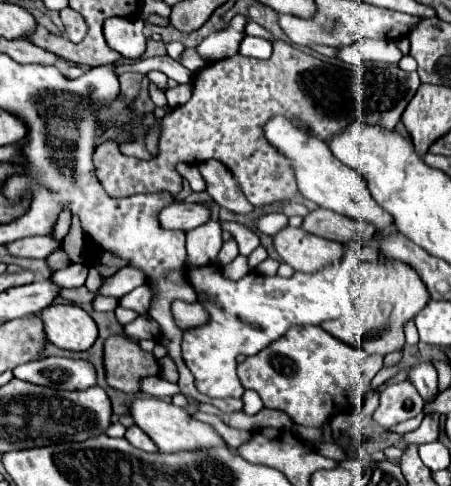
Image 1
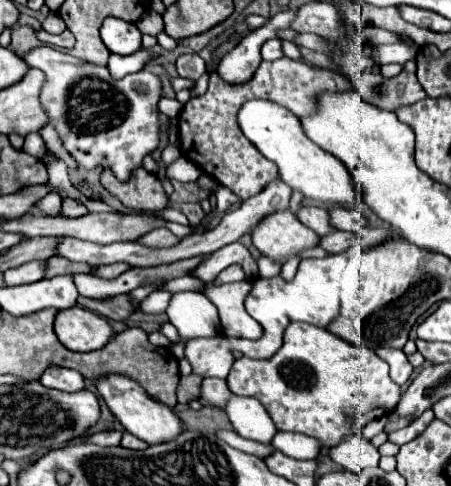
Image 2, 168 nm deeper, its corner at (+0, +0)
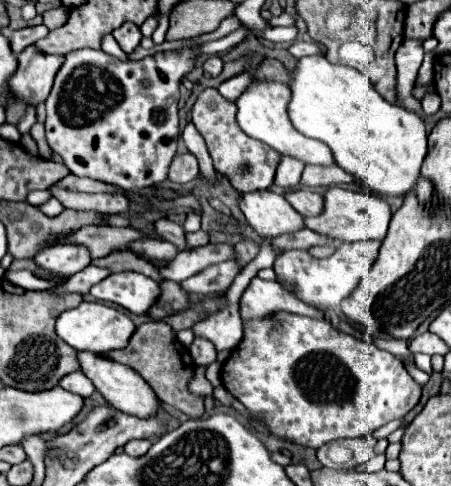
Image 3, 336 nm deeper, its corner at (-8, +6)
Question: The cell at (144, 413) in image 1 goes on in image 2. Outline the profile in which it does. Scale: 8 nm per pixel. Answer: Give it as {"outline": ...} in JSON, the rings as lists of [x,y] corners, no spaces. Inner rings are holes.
{"outline":[[[106,374],[106,376],[100,376],[94,384],[96,384],[100,398],[106,402],[106,406],[110,408],[114,418],[124,426],[126,432],[142,438],[148,444],[170,442],[178,434],[182,434],[182,430],[184,430],[182,420],[172,410],[168,410],[166,404],[148,396],[146,390],[140,388],[140,384],[136,380],[126,378],[124,374]]]}

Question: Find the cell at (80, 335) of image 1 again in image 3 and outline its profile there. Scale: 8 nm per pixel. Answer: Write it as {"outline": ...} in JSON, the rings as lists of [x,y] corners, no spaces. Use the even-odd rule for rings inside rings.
{"outline":[[[82,302],[80,306],[60,314],[56,322],[56,334],[76,350],[90,350],[94,354],[104,354],[114,348],[124,348],[134,332],[132,320],[112,306],[102,302]]]}

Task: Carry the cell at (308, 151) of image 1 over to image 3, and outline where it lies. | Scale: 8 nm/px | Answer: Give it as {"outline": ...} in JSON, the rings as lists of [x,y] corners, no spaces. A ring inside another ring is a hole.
{"outline":[[[256,82],[256,84],[250,84],[238,98],[238,124],[240,128],[268,144],[270,148],[274,148],[276,152],[280,152],[282,156],[292,156],[296,160],[302,160],[306,166],[308,164],[318,164],[318,166],[332,166],[336,164],[330,148],[320,142],[320,140],[314,140],[314,138],[308,138],[304,134],[300,134],[292,122],[290,122],[290,116],[288,116],[288,104],[290,104],[290,88],[284,86],[284,84],[278,84],[278,82]]]}

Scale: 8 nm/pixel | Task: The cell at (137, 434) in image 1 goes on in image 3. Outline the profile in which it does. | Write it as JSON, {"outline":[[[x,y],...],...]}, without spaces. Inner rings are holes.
{"outline":[[[144,438],[144,440],[130,440],[126,446],[124,446],[124,452],[130,454],[130,456],[140,456],[144,452],[148,452],[148,448],[152,446],[152,440]]]}

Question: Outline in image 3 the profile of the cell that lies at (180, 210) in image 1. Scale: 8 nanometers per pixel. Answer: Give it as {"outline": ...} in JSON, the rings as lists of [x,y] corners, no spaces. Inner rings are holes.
{"outline":[[[160,218],[152,226],[154,226],[154,234],[156,236],[160,236],[160,238],[164,238],[164,240],[176,244],[176,246],[180,246],[180,250],[188,248],[186,242],[184,242],[184,228],[180,224],[176,224],[172,220],[166,220],[166,218]]]}

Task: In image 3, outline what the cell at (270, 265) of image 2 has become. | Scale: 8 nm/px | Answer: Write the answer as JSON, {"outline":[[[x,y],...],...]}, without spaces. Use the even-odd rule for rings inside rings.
{"outline":[[[264,244],[258,252],[258,256],[248,264],[244,266],[244,270],[240,272],[240,276],[236,276],[236,280],[232,282],[232,288],[228,288],[228,306],[206,318],[206,320],[200,320],[192,326],[192,332],[200,338],[206,338],[210,340],[216,350],[232,350],[240,344],[242,336],[244,336],[244,328],[242,328],[242,320],[240,320],[240,314],[238,314],[238,298],[240,294],[246,290],[248,282],[256,276],[256,272],[260,268],[273,267],[274,260],[280,256],[282,252],[276,252],[272,250],[272,246]]]}

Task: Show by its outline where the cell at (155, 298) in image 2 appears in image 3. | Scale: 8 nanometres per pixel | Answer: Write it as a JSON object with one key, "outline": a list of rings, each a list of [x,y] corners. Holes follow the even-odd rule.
{"outline":[[[226,260],[226,262],[214,264],[206,270],[202,270],[200,274],[180,282],[180,286],[184,292],[188,292],[188,296],[192,296],[192,294],[220,294],[230,288],[230,284],[240,274],[240,270],[242,270],[242,266],[236,260]]]}

